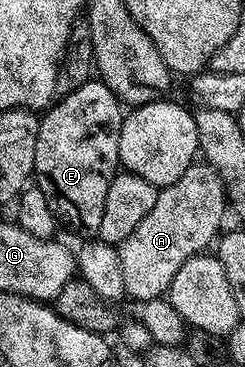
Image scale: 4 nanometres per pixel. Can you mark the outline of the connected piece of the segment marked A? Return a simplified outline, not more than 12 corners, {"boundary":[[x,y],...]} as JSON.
{"boundary":[[195,161],[118,247],[125,293],[168,296],[222,234],[225,182]]}

